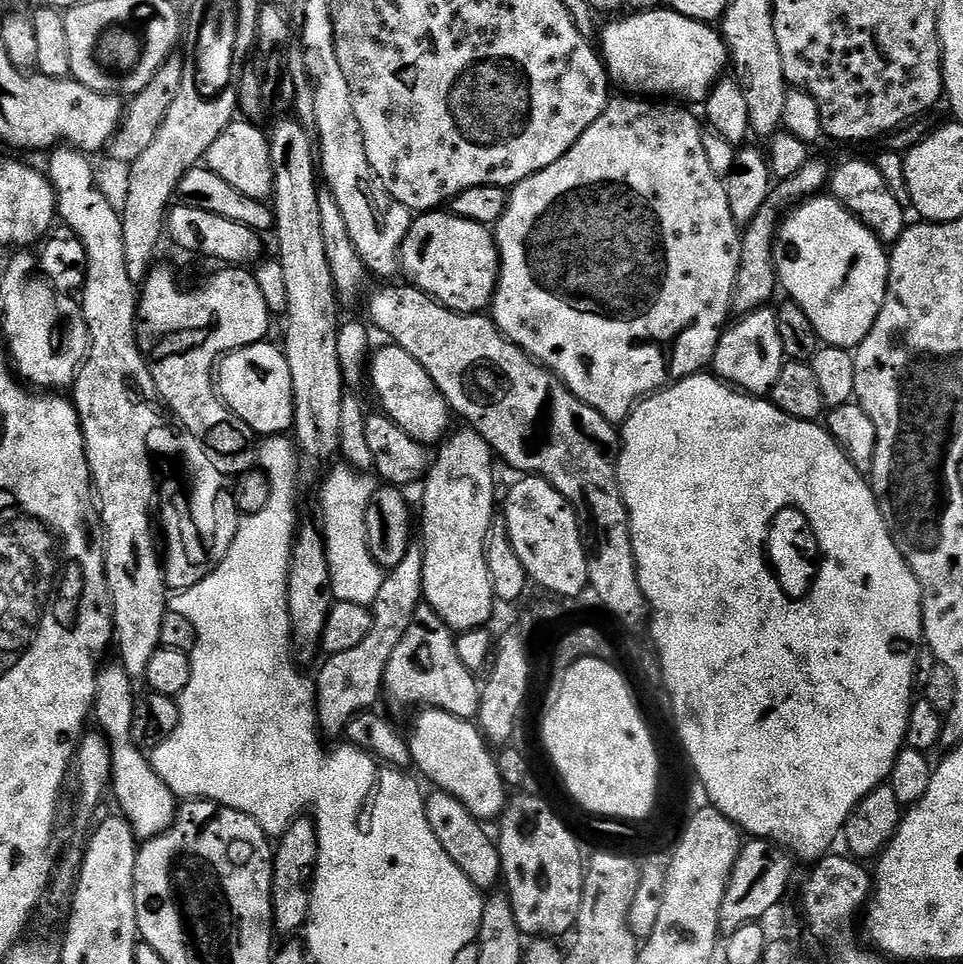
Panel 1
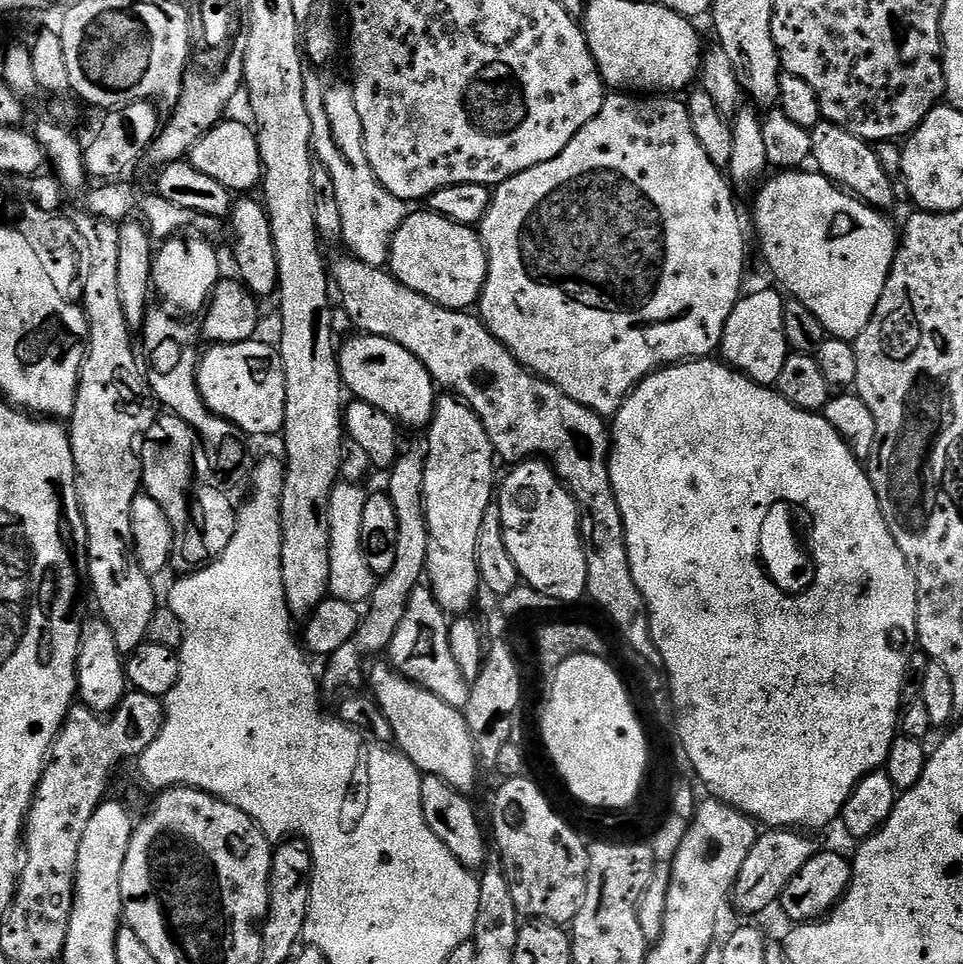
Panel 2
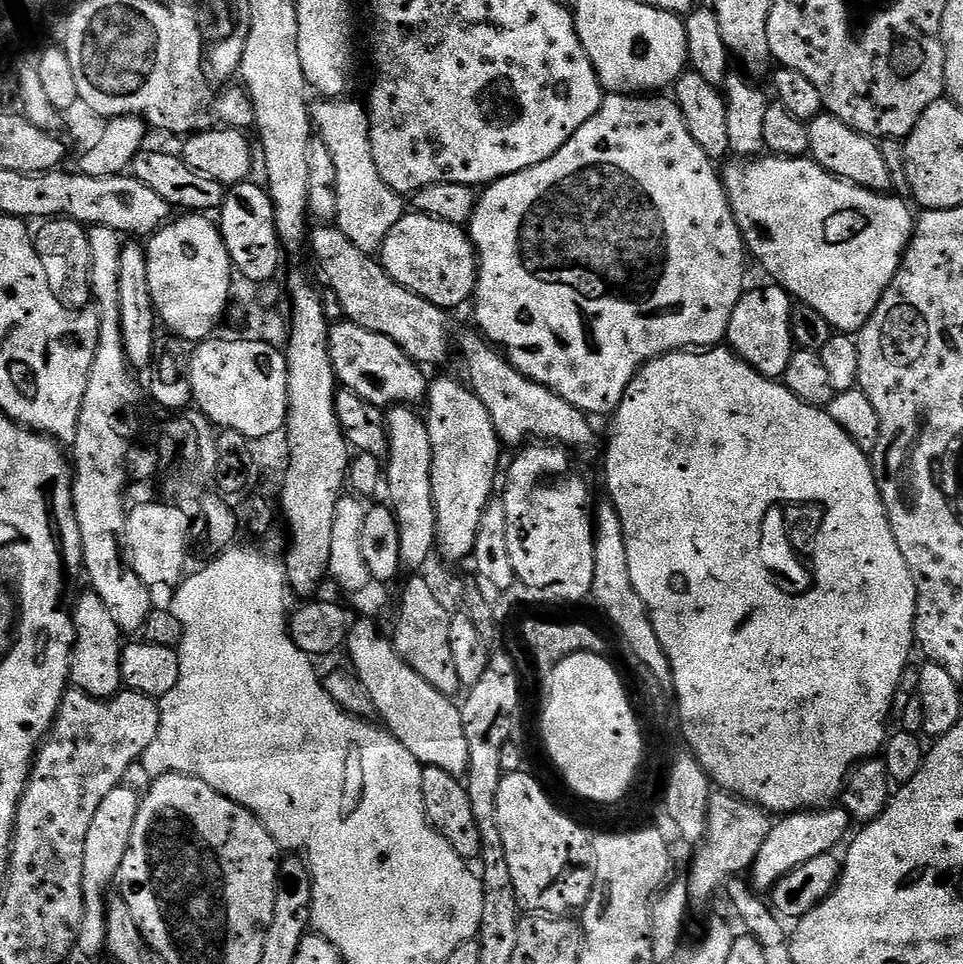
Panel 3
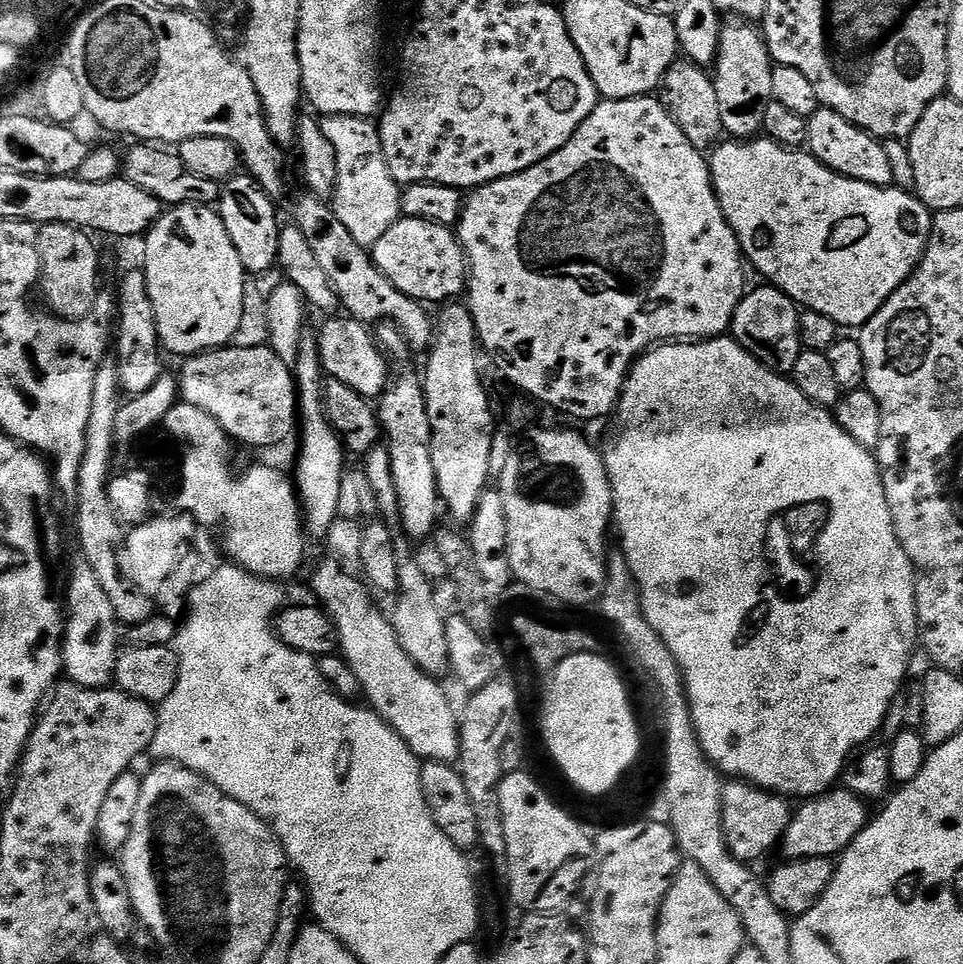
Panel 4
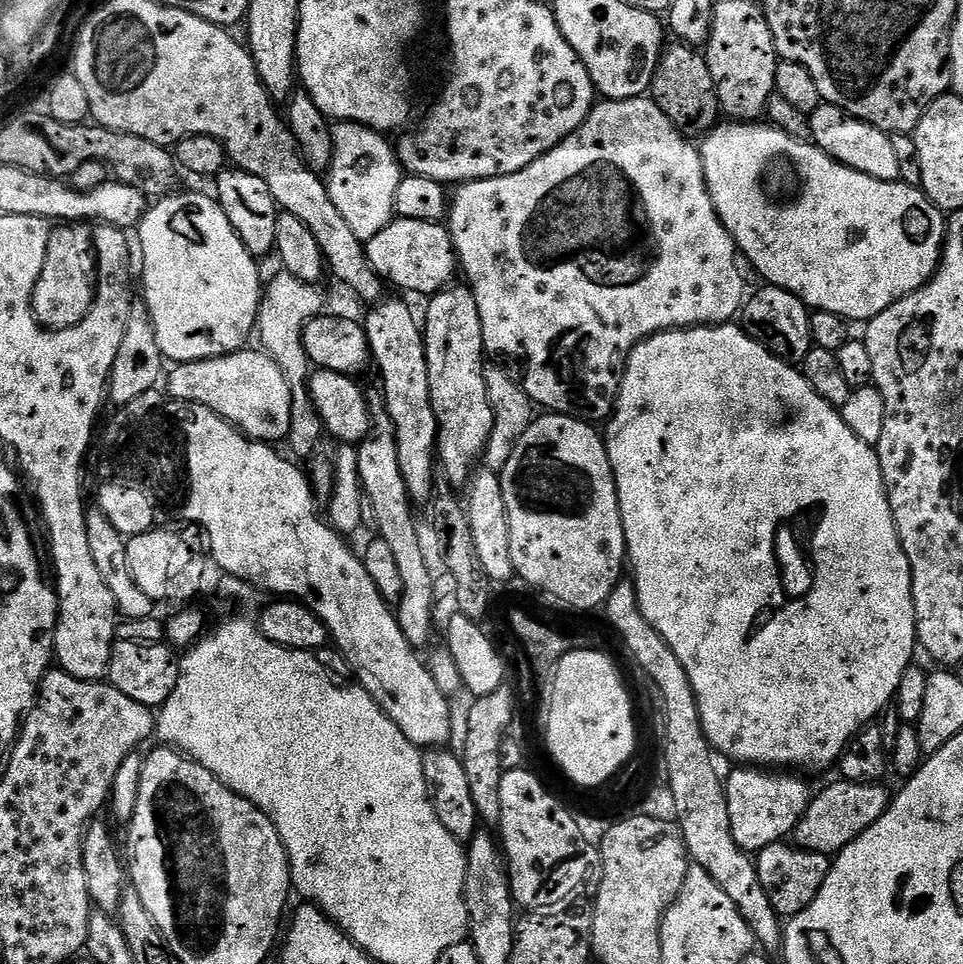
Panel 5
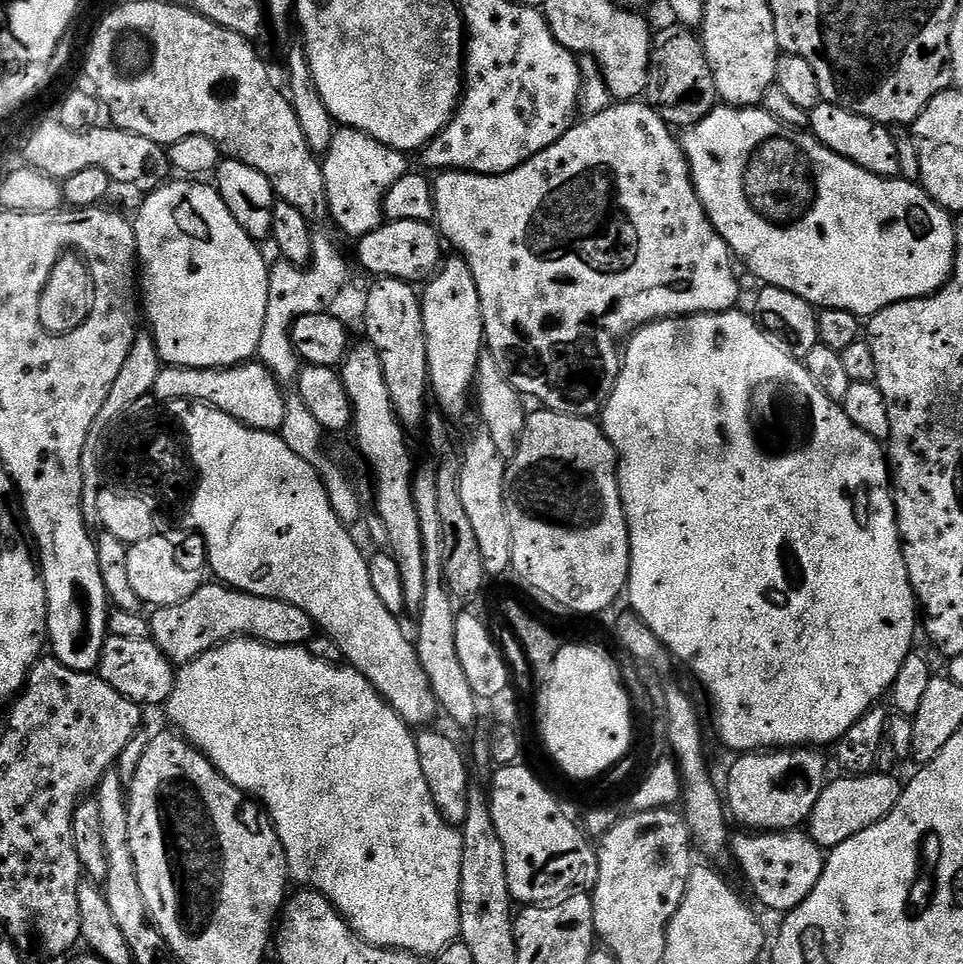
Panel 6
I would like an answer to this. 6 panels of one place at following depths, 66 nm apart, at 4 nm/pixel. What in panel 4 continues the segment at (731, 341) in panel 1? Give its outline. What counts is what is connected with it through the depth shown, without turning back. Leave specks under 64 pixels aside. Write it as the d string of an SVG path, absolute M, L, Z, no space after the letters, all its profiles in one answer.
M763 286L745 291L740 300L738 310L734 310L731 339L736 340L758 362L775 366L781 373L791 373L794 362L798 362L798 354L802 350L800 343L801 309L795 300L791 300L785 292L777 288Z

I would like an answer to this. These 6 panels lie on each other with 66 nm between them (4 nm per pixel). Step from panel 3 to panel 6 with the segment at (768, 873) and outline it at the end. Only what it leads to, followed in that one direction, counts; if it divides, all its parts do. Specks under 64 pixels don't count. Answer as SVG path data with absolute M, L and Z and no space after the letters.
M876 770L866 776L845 775L840 778L844 780L833 779L825 783L822 794L806 821L806 831L812 841L819 848L831 850L846 842L846 838L854 838L854 834L870 830L874 822L882 822L882 818L886 818L886 814L898 806L902 784L894 777L895 775Z

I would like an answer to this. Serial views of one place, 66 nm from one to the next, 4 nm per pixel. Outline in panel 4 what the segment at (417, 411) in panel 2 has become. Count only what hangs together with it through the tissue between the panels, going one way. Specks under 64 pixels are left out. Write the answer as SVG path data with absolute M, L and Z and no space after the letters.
M337 314L324 320L320 332L316 336L316 344L320 347L320 361L324 363L324 371L331 379L342 382L365 398L378 398L388 386L389 357L380 350L376 337L365 325L344 314Z

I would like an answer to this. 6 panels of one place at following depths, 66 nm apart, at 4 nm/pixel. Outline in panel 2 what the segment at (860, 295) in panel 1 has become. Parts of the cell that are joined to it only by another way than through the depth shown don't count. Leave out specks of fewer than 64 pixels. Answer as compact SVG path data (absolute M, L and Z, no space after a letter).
M793 170L791 172L780 172L771 180L765 179L759 185L756 196L756 236L760 239L760 244L764 247L764 260L768 263L768 268L774 275L780 279L779 287L791 299L802 302L802 306L806 306L813 312L814 318L818 318L818 322L822 322L825 333L829 337L838 340L847 340L854 342L862 334L862 330L866 330L866 326L870 322L870 318L874 314L874 310L878 306L878 302L882 298L882 290L888 281L888 275L892 269L892 263L896 257L898 247L898 228L887 220L885 213L879 208L872 208L863 200L847 193L843 188L832 183L826 177L820 175L819 171L811 170Z

